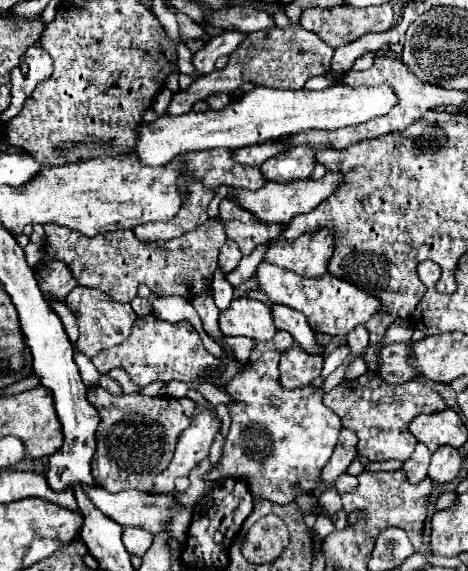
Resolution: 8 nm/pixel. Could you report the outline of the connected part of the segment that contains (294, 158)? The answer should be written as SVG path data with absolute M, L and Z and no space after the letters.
M296 146L286 152L280 152L280 156L272 156L272 160L266 160L260 166L260 172L266 180L290 182L310 178L314 164L314 150L310 146Z

